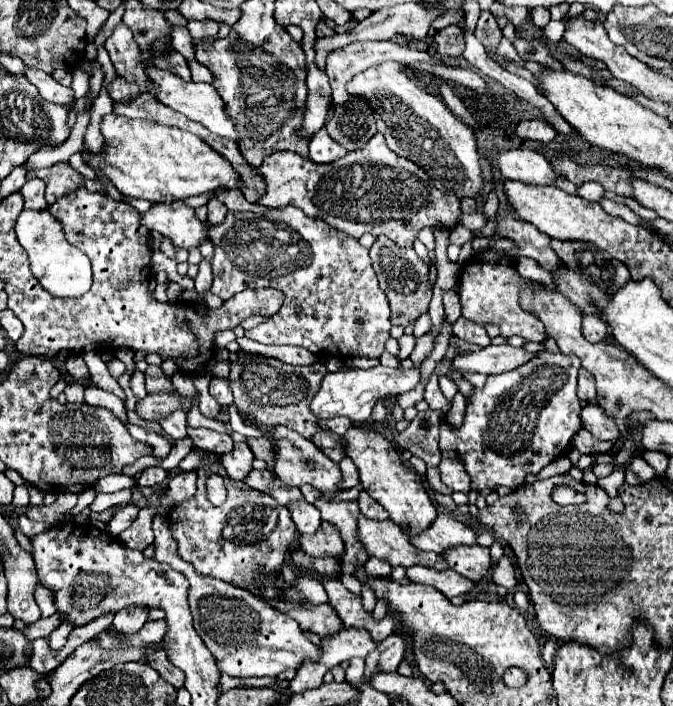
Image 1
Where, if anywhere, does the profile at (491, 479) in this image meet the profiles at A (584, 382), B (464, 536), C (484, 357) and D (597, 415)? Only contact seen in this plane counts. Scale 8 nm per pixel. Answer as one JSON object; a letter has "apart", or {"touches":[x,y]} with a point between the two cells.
{"A":{"touches":[576,387]},"B":"apart","C":{"touches":[514,369]},"D":{"touches":[579,416]}}

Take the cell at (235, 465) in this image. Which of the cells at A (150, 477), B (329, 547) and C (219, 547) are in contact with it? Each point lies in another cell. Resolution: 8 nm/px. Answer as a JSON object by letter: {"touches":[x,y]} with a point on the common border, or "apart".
{"A":"apart","B":"apart","C":{"touches":[234,479]}}

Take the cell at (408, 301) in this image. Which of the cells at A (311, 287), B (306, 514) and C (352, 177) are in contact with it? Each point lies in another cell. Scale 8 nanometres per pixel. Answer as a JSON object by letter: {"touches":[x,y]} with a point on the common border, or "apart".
{"A":{"touches":[380,287]},"B":"apart","C":{"touches":[394,241]}}

